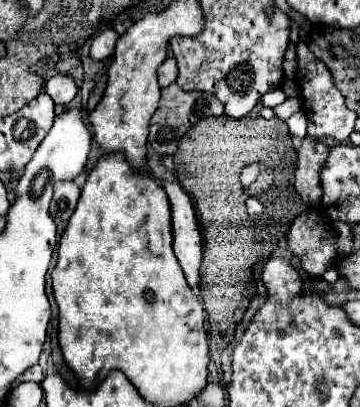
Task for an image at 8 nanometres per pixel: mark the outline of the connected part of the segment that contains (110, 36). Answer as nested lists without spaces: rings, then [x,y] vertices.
[[[113,29],[103,31],[103,33],[93,41],[93,45],[91,45],[91,57],[97,59],[97,61],[109,59],[109,57],[113,55],[113,47],[115,47],[115,43],[117,43],[117,37],[119,37],[119,35],[117,35]]]

